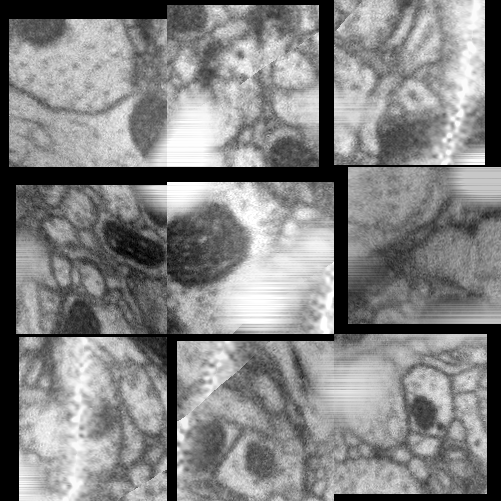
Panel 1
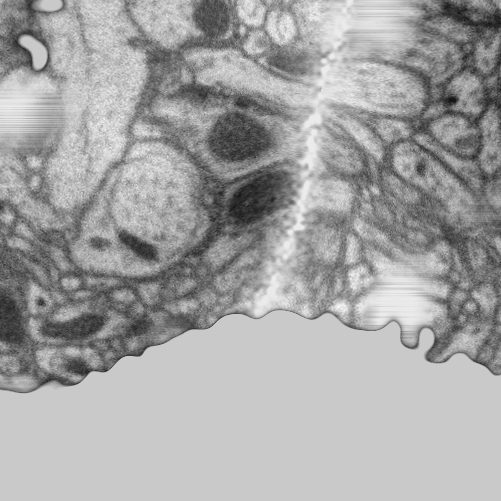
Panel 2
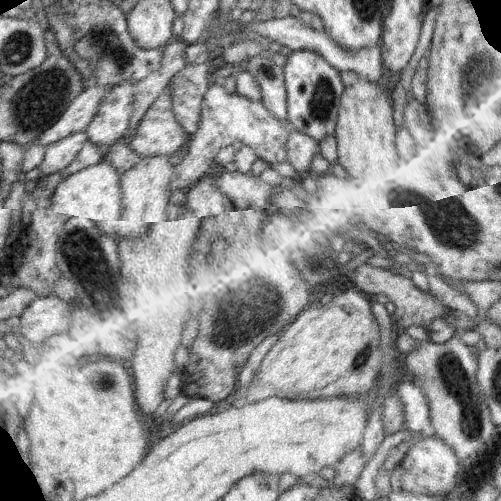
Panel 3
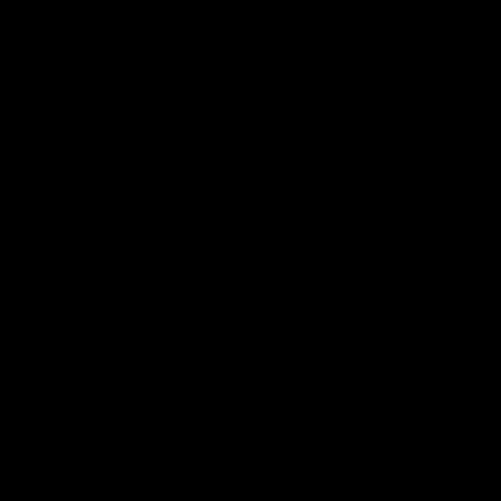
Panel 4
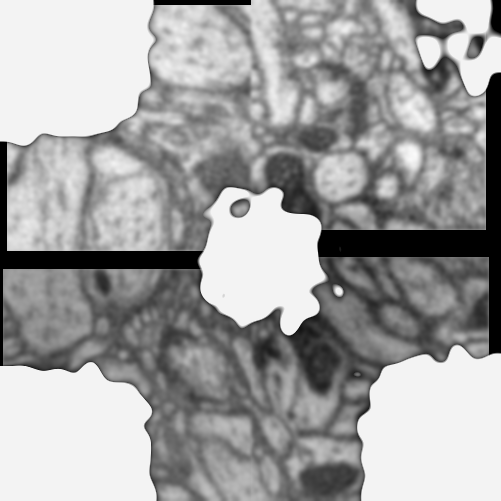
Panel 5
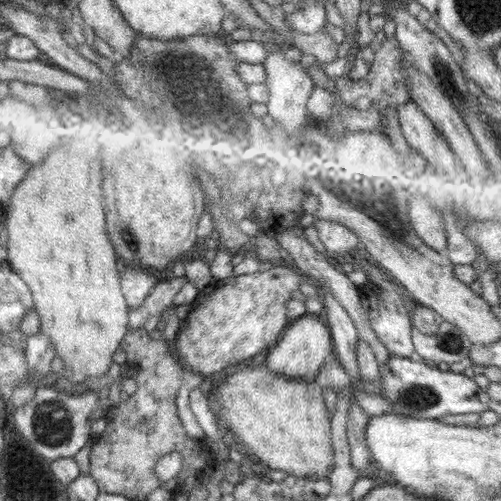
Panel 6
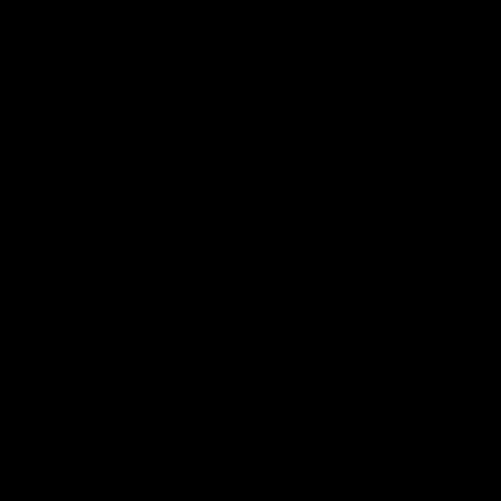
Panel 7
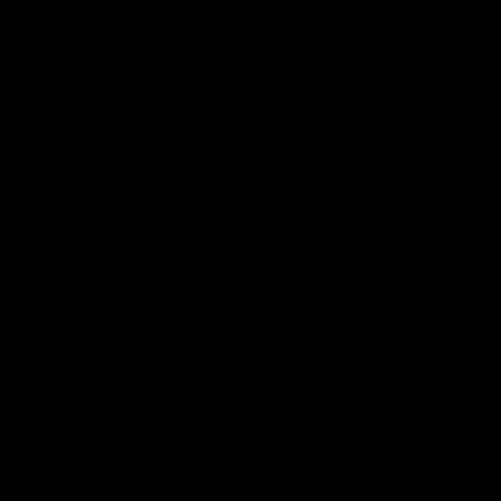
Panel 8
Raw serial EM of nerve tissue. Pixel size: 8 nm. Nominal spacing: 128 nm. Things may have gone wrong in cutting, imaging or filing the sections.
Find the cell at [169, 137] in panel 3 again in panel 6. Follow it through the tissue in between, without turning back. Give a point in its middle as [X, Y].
[427, 218]

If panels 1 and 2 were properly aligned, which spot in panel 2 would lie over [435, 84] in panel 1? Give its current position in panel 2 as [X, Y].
[58, 296]

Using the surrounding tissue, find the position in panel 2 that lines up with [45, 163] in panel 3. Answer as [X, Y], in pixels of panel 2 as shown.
[467, 72]

